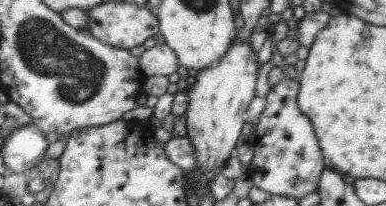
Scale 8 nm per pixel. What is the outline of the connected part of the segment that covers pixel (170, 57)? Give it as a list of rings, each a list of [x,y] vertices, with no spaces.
[[[163,41],[145,51],[139,57],[139,69],[145,77],[153,75],[169,76],[177,72],[179,66],[177,55]]]

